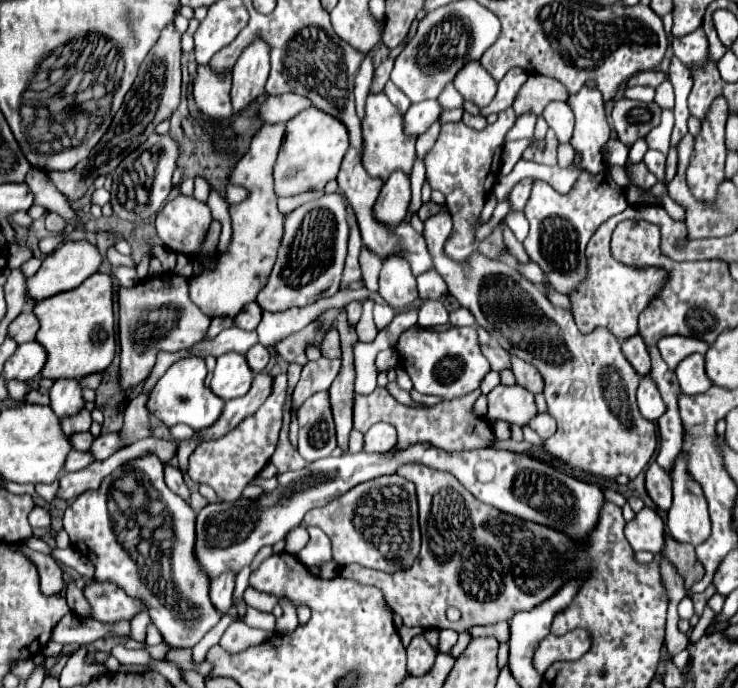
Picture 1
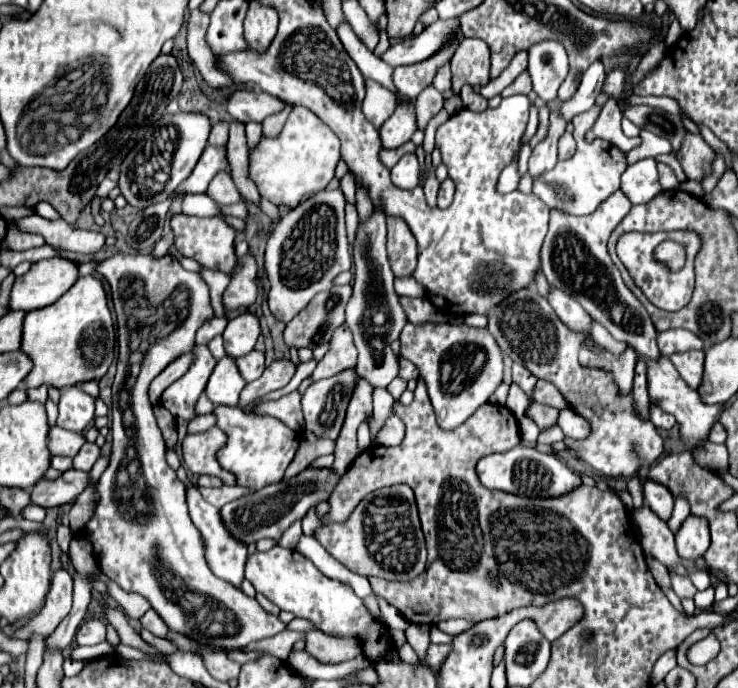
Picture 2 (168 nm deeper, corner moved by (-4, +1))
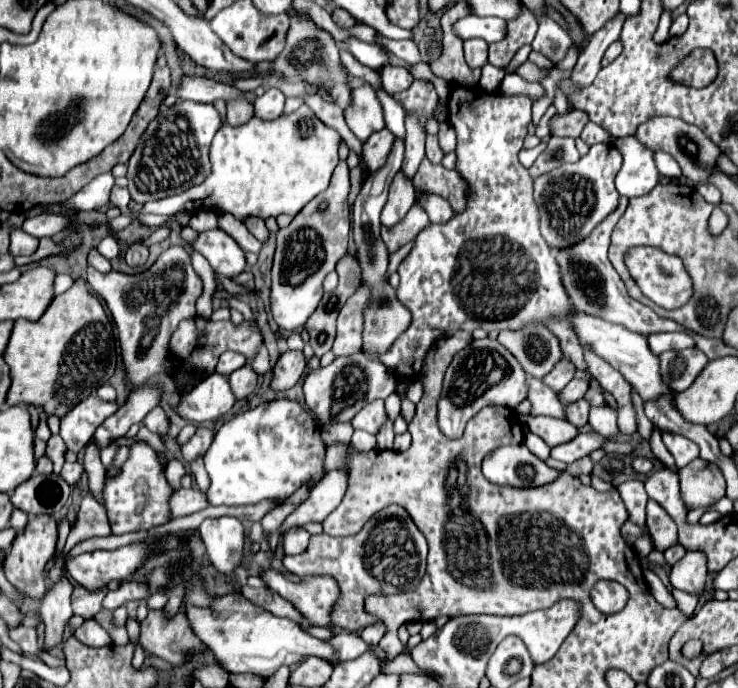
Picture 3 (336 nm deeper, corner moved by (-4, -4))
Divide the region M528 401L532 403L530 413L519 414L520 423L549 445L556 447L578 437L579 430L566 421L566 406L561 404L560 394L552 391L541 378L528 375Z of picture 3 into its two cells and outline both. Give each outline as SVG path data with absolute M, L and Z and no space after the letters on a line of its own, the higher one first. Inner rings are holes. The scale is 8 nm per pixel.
M528 375L527 385L529 387L528 401L532 403L530 414L546 415L551 418L566 420L566 406L561 404L560 394L552 391L548 385L545 385L541 378Z
M530 413L518 415L520 423L534 433L549 445L556 447L562 443L570 442L578 437L579 430L569 421L551 418L546 415L533 416Z

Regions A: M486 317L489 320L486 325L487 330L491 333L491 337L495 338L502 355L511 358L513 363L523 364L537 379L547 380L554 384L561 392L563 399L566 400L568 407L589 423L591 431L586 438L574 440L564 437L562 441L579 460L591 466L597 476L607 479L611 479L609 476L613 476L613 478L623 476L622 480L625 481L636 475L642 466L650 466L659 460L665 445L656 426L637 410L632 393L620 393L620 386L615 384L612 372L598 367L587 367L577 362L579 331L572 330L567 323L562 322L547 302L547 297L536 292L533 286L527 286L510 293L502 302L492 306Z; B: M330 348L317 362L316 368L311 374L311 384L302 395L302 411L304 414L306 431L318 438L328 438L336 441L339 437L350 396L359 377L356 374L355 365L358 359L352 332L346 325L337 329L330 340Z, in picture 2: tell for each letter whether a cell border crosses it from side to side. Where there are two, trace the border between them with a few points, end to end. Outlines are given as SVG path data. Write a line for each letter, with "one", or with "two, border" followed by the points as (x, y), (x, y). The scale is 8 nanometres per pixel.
A: one
B: two, border (353, 369), (344, 370), (312, 383)

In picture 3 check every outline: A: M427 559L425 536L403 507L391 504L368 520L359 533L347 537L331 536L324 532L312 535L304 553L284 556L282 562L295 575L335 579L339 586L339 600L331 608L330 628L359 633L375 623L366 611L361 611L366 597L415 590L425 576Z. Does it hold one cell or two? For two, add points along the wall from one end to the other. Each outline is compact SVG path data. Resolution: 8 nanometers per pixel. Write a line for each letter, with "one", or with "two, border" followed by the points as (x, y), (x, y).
A: one

